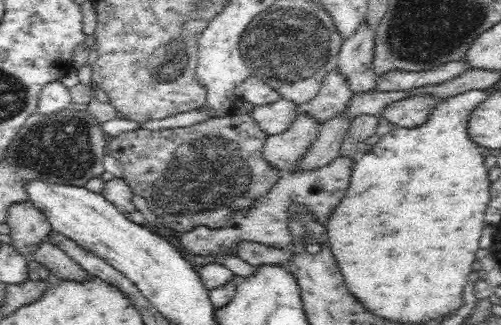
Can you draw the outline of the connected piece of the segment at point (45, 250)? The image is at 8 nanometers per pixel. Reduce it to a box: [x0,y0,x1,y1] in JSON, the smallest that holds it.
[33,240,90,281]

